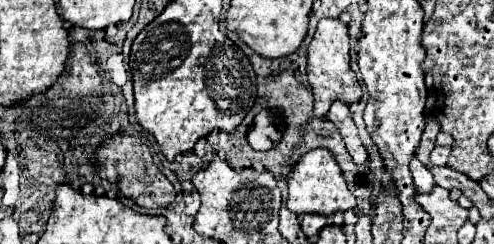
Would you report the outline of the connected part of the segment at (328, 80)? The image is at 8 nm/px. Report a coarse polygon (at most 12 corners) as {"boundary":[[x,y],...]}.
{"boundary":[[320,19],[308,45],[314,113],[362,97],[348,27]]}

